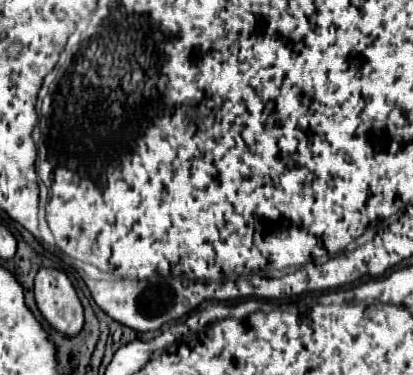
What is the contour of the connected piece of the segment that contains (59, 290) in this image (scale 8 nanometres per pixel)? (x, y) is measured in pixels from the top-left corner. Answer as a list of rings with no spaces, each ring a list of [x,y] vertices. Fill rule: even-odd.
[[[40,268],[34,278],[36,304],[42,316],[60,332],[74,336],[84,326],[84,308],[64,270]]]

